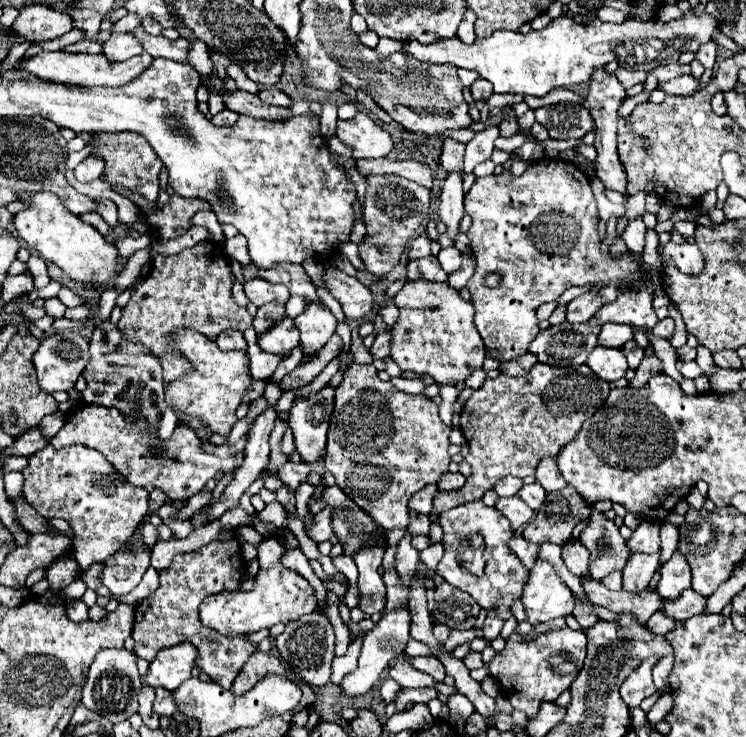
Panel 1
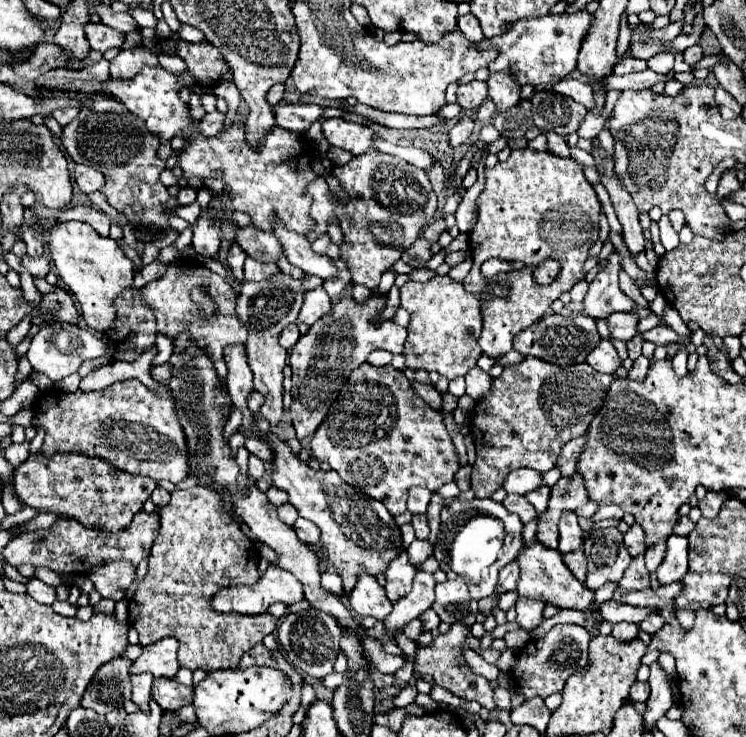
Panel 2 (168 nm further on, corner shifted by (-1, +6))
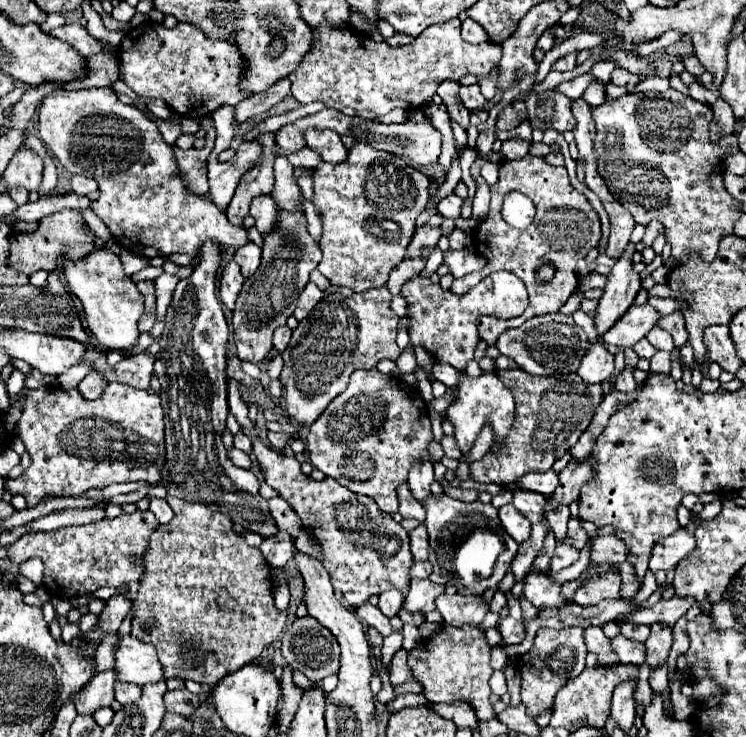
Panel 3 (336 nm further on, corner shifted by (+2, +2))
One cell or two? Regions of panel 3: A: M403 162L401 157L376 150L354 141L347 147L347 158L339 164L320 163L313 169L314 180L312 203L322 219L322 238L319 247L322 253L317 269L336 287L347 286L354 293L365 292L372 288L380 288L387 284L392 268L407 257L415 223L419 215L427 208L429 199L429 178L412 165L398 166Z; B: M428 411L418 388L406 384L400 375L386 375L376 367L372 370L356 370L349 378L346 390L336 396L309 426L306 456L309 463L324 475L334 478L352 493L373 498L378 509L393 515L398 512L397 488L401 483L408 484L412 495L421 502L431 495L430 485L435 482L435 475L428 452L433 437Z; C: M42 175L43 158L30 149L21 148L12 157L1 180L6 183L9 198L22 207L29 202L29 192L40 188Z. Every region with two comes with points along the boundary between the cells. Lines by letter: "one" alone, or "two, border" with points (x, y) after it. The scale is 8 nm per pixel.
A: one
B: two, border (430, 461), (426, 459), (416, 461), (409, 468), (405, 482)
C: two, border (7, 191), (14, 186), (22, 186), (29, 191)

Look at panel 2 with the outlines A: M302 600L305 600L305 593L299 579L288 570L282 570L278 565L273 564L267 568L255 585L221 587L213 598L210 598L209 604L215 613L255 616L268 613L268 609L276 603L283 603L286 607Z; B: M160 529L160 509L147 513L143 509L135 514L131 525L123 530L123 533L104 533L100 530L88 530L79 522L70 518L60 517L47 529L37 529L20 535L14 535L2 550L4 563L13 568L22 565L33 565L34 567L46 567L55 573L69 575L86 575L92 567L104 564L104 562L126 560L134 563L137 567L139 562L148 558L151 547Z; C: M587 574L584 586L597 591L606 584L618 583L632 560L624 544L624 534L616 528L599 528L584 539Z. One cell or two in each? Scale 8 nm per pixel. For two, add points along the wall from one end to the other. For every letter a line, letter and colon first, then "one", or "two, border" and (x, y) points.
A: one
B: one
C: one

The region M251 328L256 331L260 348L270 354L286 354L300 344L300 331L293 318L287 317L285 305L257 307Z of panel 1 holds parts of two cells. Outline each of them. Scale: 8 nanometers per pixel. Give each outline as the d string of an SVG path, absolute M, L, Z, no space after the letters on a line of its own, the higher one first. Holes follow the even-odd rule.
M263 304L263 306L257 307L251 328L254 328L257 336L261 336L278 324L279 321L284 320L284 318L287 318L285 305Z
M287 317L279 321L268 332L257 336L258 344L264 352L270 354L286 354L300 344L300 331L293 318Z

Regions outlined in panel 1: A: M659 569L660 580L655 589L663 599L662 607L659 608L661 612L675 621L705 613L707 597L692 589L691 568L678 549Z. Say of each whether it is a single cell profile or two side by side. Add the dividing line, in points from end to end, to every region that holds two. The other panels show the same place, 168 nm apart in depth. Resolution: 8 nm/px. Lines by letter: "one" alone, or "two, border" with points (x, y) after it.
A: two, border (691, 587), (686, 588), (676, 598), (663, 600)

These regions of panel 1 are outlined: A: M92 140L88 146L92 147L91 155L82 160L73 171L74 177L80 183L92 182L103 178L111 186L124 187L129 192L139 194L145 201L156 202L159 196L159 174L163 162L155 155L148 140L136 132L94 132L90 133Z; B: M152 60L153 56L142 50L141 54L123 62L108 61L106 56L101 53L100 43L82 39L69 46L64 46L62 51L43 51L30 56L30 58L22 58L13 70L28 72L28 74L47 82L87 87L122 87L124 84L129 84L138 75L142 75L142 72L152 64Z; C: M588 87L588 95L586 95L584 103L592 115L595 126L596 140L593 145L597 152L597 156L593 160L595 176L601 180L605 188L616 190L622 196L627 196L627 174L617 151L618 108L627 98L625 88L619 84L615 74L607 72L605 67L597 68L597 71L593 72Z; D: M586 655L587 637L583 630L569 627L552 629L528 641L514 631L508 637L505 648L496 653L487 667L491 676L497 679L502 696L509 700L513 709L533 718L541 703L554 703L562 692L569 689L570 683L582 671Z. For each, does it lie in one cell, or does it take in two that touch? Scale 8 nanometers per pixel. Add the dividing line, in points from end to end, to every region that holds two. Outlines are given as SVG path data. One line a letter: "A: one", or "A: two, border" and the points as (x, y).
A: two, border (91, 155), (99, 157), (104, 162), (102, 177)
B: two, border (62, 51), (65, 50), (70, 53), (101, 53)
C: one
D: one

